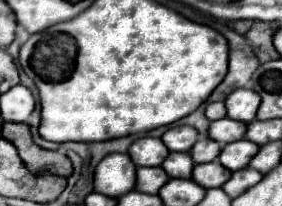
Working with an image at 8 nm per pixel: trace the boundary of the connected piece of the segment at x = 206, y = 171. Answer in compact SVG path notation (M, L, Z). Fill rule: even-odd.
M218 161L194 165L194 171L192 171L192 179L196 183L200 183L200 187L204 187L204 189L222 187L230 179L230 175L232 175L232 171L222 167Z

